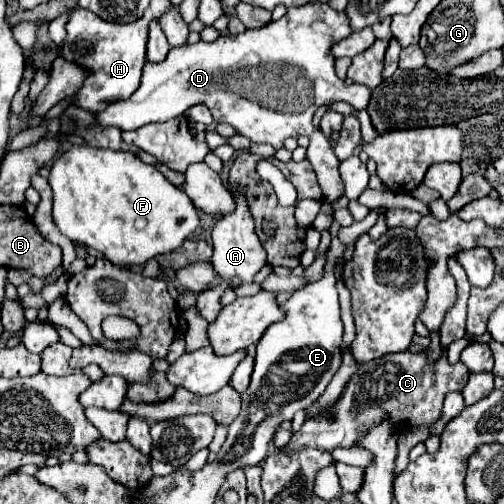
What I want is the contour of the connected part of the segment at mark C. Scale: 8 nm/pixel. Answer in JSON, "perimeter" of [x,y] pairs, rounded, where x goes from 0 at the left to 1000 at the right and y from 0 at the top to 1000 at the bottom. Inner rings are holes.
{"perimeter":[[[845,694],[837,698],[790,698],[766,702],[766,710],[734,714],[714,726],[714,734],[687,762],[671,806],[663,806],[663,821],[655,829],[607,833],[599,853],[591,853],[579,873],[552,889],[556,901],[583,901],[599,889],[694,889],[742,837],[758,833],[758,821],[774,821],[774,833],[790,845],[794,837],[813,837],[813,845],[861,841],[873,829],[881,786],[897,774],[917,774],[925,762],[929,734],[921,722],[893,726],[885,710],[873,710],[865,722],[849,722]]]}

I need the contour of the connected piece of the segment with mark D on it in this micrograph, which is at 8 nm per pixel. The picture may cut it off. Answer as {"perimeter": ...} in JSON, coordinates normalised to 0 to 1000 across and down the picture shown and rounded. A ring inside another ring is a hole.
{"perimeter":[[[619,4],[607,12],[591,12],[591,16],[571,16],[571,24],[556,40],[532,44],[520,56],[488,60],[468,71],[437,71],[425,83],[393,83],[393,87],[377,87],[377,91],[361,91],[361,95],[341,95],[325,123],[313,123],[313,127],[290,123],[286,143],[282,143],[282,163],[258,194],[218,202],[206,218],[187,222],[190,246],[206,250],[206,254],[230,250],[242,262],[270,258],[270,254],[302,246],[302,242],[329,242],[337,234],[349,234],[349,230],[365,226],[385,206],[413,206],[429,242],[448,242],[448,246],[464,250],[472,258],[472,266],[488,270],[492,278],[500,278],[508,286],[540,286],[544,294],[560,294],[563,274],[571,274],[571,270],[587,274],[587,270],[603,266],[615,274],[611,317],[619,321],[623,337],[631,341],[631,361],[639,369],[643,397],[667,401],[675,393],[675,385],[683,381],[679,357],[671,345],[675,317],[667,313],[655,278],[619,250],[619,230],[623,230],[627,214],[655,206],[663,198],[690,202],[710,218],[726,214],[726,202],[734,198],[734,179],[726,179],[722,171],[710,171],[710,167],[687,171],[667,151],[667,139],[663,139],[663,111],[655,107],[655,99],[663,87],[683,79],[694,63],[698,60],[687,44],[683,24],[667,24],[651,8]]]}

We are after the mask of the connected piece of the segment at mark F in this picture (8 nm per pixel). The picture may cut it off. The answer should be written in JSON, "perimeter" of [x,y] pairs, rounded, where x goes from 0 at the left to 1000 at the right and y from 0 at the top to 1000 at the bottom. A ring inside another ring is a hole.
{"perimeter":[[[143,290],[107,321],[95,361],[107,381],[103,429],[115,456],[143,480],[190,492],[238,536],[262,536],[313,504],[345,500],[397,444],[369,381],[258,302]]]}

